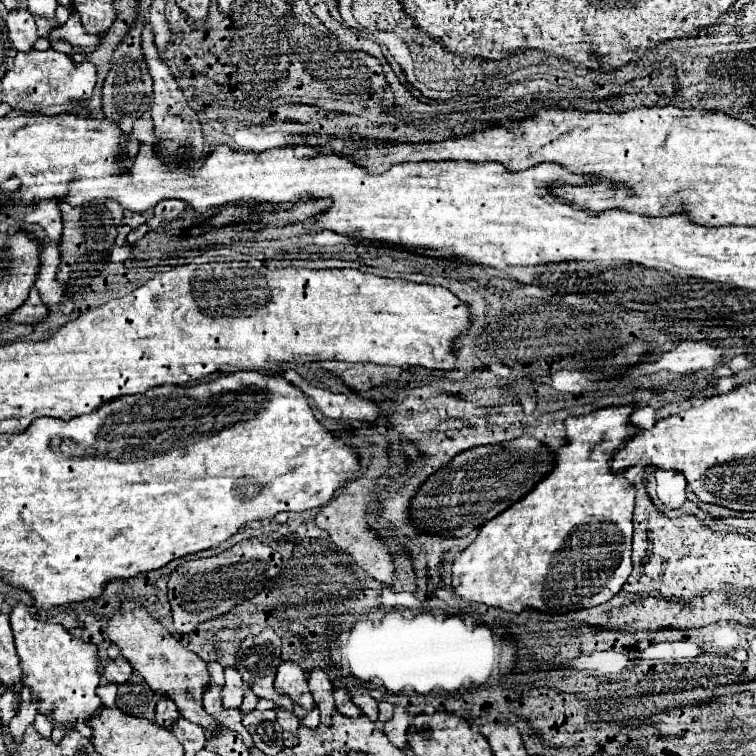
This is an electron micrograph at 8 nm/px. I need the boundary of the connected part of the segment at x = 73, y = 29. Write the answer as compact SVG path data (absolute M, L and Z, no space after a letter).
M72 13L64 25L54 27L48 33L48 41L64 41L72 47L97 46L102 41L102 34L86 35L80 25L80 17L76 17L76 13Z

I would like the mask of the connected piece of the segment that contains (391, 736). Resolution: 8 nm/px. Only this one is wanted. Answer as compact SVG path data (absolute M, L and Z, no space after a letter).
M396 705L392 719L388 721L388 725L384 725L384 733L386 733L388 741L392 745L396 745L398 749L404 749L408 727L410 727L410 713L402 705Z

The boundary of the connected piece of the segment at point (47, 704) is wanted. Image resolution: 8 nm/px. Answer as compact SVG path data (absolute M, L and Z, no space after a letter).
M18 603L12 613L10 613L10 625L14 631L14 643L16 643L16 653L20 657L20 667L24 671L24 685L28 685L34 693L36 699L40 699L40 713L52 713L54 715L54 725L66 725L72 723L76 725L78 717L92 717L98 713L100 709L100 699L96 695L96 687L100 681L98 675L98 649L94 643L86 643L80 641L78 637L74 637L70 631L66 631L62 625L58 623L40 623L38 619L32 617L28 605Z

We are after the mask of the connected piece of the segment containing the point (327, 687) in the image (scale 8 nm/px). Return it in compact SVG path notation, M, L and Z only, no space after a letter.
M316 667L316 669L308 671L308 685L310 685L310 693L314 695L314 701L320 709L320 717L326 723L334 711L334 697L332 697L334 685L332 685L326 669Z

